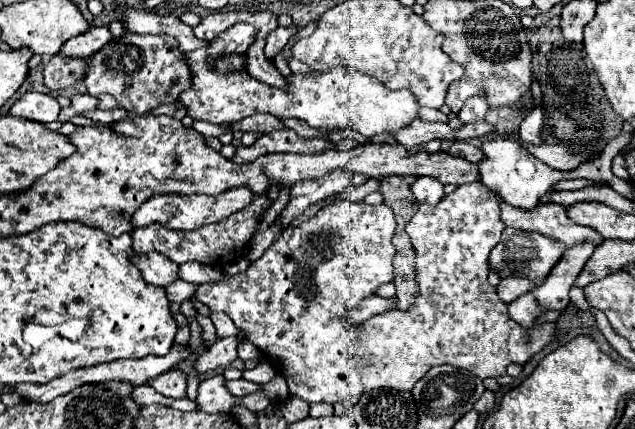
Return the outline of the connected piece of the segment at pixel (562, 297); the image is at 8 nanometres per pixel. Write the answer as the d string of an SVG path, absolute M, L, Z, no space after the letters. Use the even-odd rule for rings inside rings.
M575 244L575 248L567 248L563 258L555 264L555 268L551 270L551 274L545 278L545 284L531 290L531 294L537 298L539 306L545 310L563 310L569 304L569 288L573 286L575 278L579 276L579 272L583 270L585 262L591 258L595 248L591 248L591 244Z

